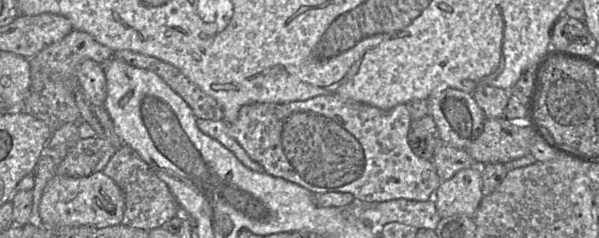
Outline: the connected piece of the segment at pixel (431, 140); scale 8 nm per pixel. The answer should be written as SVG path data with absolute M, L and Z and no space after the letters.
M432 115L411 121L408 141L417 156L432 160L437 147L442 143Z

